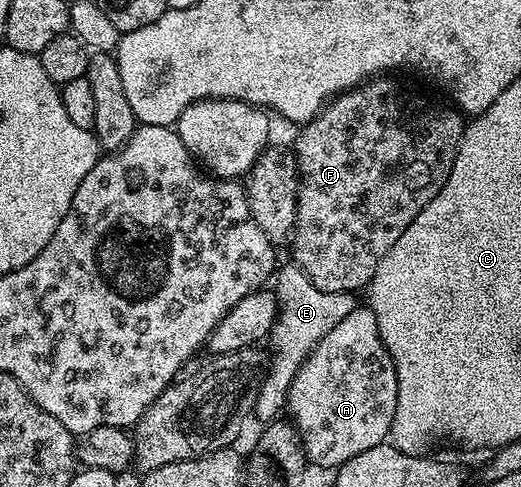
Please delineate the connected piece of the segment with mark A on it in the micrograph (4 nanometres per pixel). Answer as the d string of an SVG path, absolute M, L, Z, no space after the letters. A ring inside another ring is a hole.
M356 305L353 313L349 313L349 317L345 317L345 321L333 325L333 329L329 329L327 336L313 348L309 357L301 365L301 369L297 369L297 377L293 377L291 388L287 394L285 411L290 422L294 423L296 431L301 433L303 450L306 451L308 460L314 466L316 463L319 467L338 469L345 461L349 461L349 457L357 457L357 453L365 453L365 449L373 449L378 443L384 442L390 436L393 417L397 413L397 373L393 361L381 341L381 333L377 329L377 317L371 311L370 306Z

